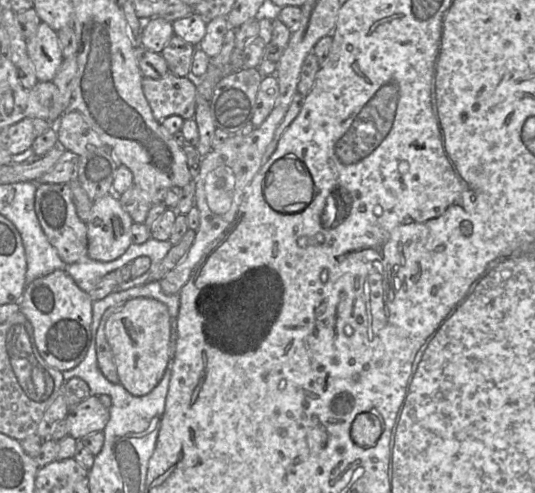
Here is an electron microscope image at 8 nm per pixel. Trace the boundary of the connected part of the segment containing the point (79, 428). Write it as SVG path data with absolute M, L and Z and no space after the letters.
M90 395L69 410L66 417L68 436L80 440L94 432L103 432L109 421L109 410L97 395Z

